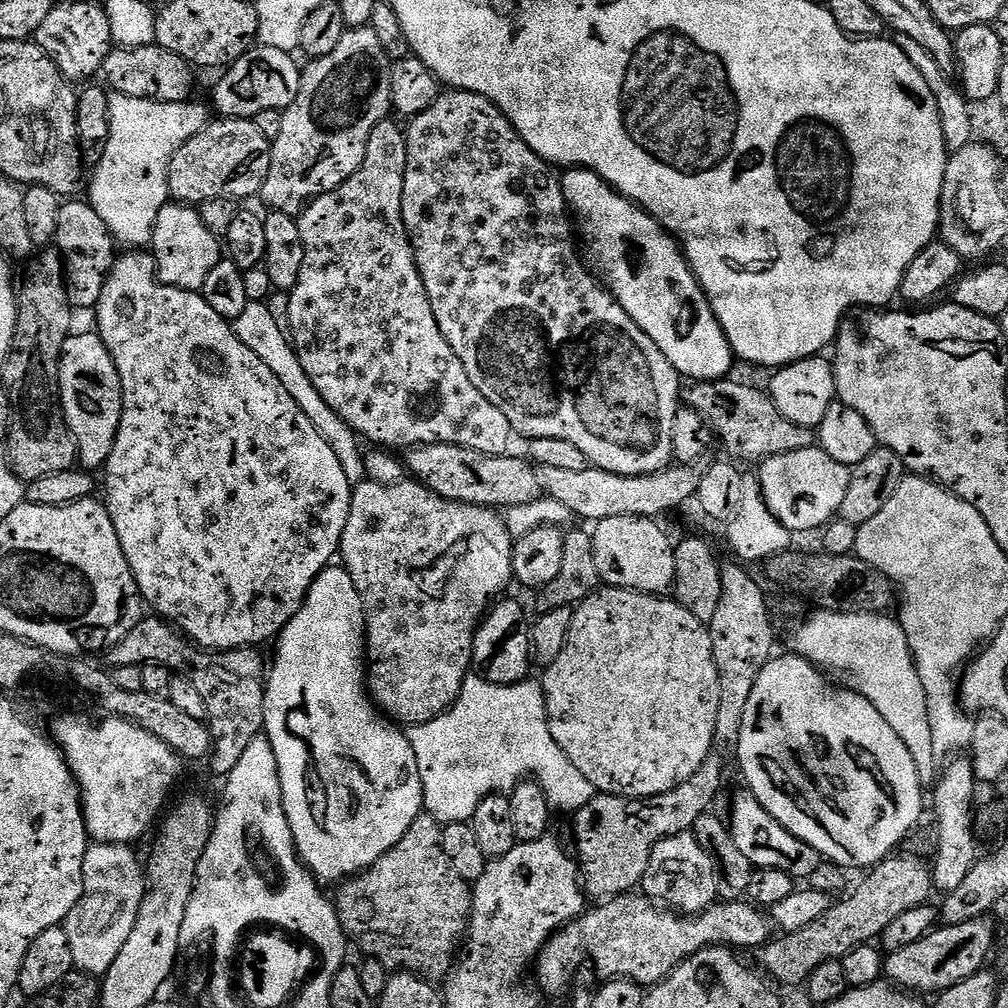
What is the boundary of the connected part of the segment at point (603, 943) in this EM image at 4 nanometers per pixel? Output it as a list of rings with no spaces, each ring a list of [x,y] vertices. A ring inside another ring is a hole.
[[[643,894],[614,896],[597,904],[600,904],[597,908],[589,907],[583,916],[553,932],[541,948],[534,961],[541,993],[549,992],[552,996],[567,993],[573,987],[582,961],[594,962],[596,975],[601,981],[623,978],[635,980],[641,986],[655,986],[682,961],[689,960],[703,948],[731,946],[736,950],[756,950],[767,944],[774,932],[769,917],[744,898],[717,902],[706,911],[695,914],[669,910]]]

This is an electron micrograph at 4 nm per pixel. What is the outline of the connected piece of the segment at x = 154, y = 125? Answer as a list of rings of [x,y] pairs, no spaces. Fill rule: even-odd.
[[[121,92],[109,95],[110,138],[100,163],[95,165],[93,172],[96,173],[92,176],[92,185],[88,188],[86,199],[94,206],[94,210],[98,210],[102,222],[106,222],[113,240],[121,245],[128,244],[124,246],[131,246],[136,250],[151,245],[154,222],[158,222],[158,214],[170,200],[168,195],[170,162],[177,150],[187,140],[194,138],[194,134],[198,134],[210,122],[209,105],[196,103],[159,104],[156,100],[130,98]]]

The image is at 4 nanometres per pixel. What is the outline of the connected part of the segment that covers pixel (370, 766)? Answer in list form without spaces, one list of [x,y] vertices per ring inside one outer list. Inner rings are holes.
[[[329,566],[318,574],[274,647],[276,661],[271,661],[264,689],[264,732],[278,762],[282,811],[303,867],[317,881],[343,882],[393,848],[424,806],[424,787],[408,737],[385,719],[366,687],[364,607],[346,569]]]

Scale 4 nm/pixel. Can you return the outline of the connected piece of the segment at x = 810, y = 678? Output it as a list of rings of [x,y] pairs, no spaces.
[[[795,654],[777,655],[768,661],[762,674],[758,674],[758,682],[754,682],[754,690],[750,690],[750,703],[746,705],[746,714],[742,718],[742,734],[740,741],[734,746],[734,752],[740,759],[740,772],[744,775],[747,791],[750,791],[762,802],[762,806],[786,830],[797,836],[802,842],[806,842],[816,851],[825,861],[838,864],[845,870],[851,868],[871,869],[882,860],[887,860],[889,856],[897,851],[896,848],[912,832],[912,827],[920,820],[920,815],[926,810],[926,796],[924,800],[925,789],[919,782],[919,772],[915,769],[914,758],[906,748],[906,743],[890,730],[886,718],[874,708],[871,702],[860,692],[848,688],[835,688],[817,665],[811,663],[802,656]]]

